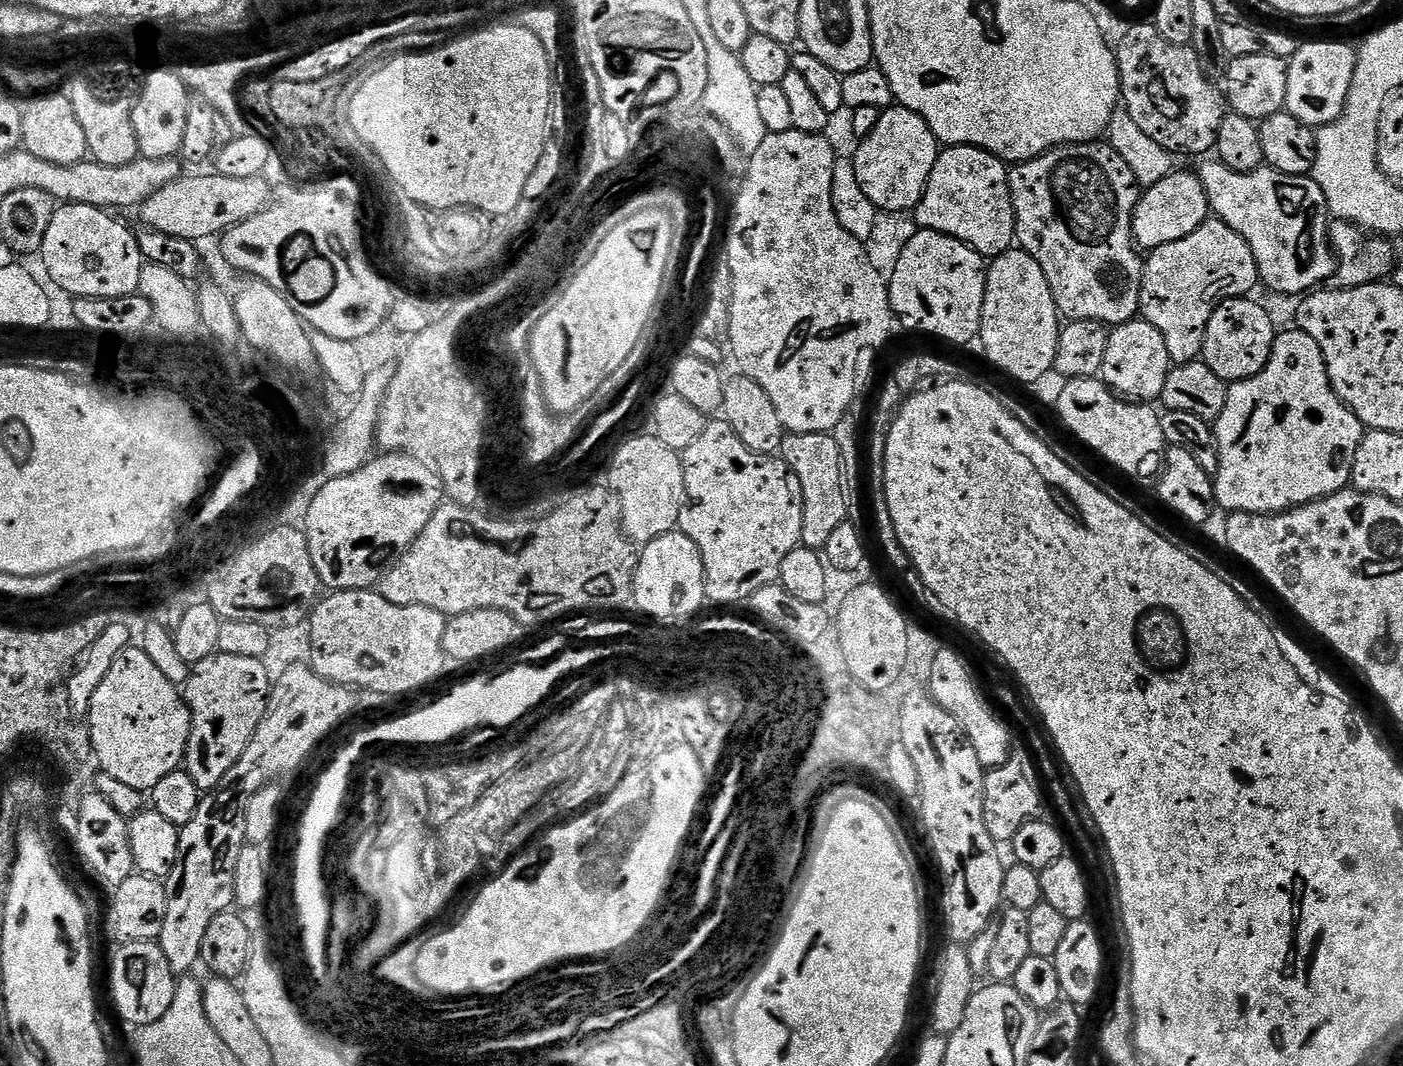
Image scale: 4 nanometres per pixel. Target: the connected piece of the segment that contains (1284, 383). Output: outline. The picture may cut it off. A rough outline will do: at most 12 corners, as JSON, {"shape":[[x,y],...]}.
{"shape":[[1281,331],[1214,422],[1225,513],[1349,487],[1366,431]]}

